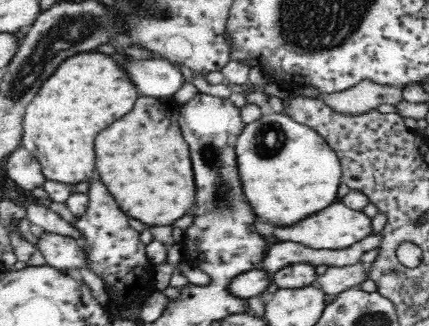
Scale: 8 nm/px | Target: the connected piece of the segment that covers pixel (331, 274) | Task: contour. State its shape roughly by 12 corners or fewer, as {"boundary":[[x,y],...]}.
{"boundary":[[359,262],[328,268],[314,284],[335,296],[358,288],[368,267]]}

